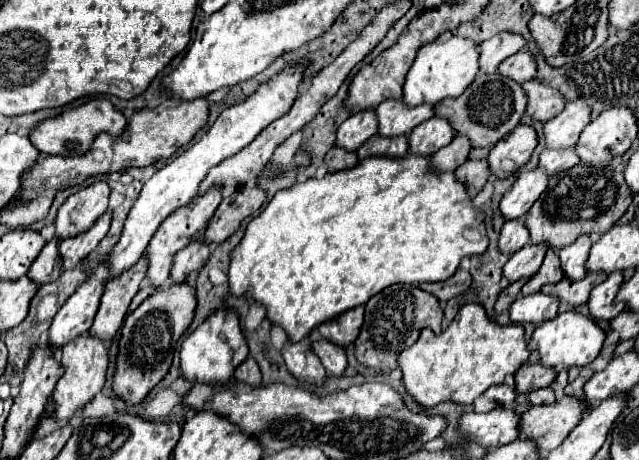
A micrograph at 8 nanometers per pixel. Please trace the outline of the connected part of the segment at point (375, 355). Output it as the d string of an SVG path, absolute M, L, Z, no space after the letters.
M413 284L389 286L371 296L371 300L365 304L365 322L361 326L361 334L355 340L355 356L361 364L373 370L395 370L399 354L419 338L423 328L431 328L435 334L441 332L441 320L443 310L433 294L423 292Z

